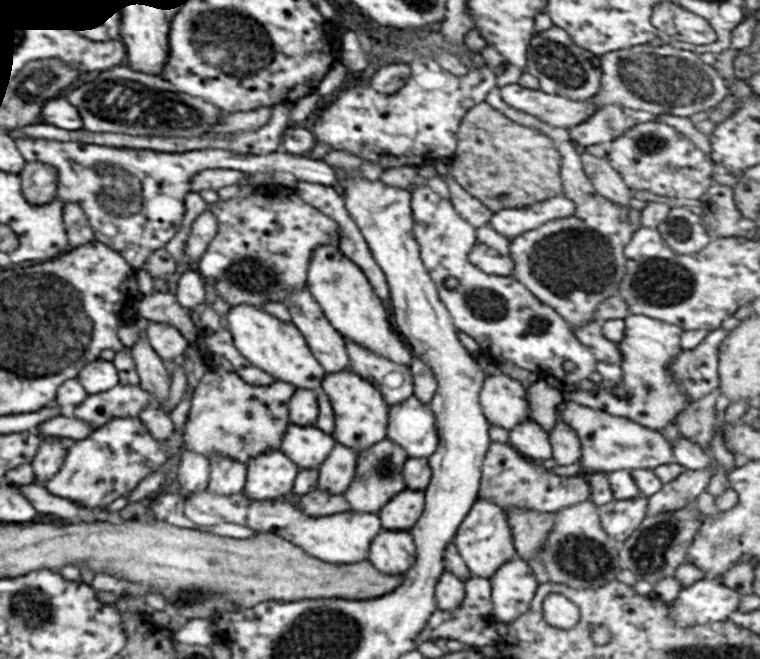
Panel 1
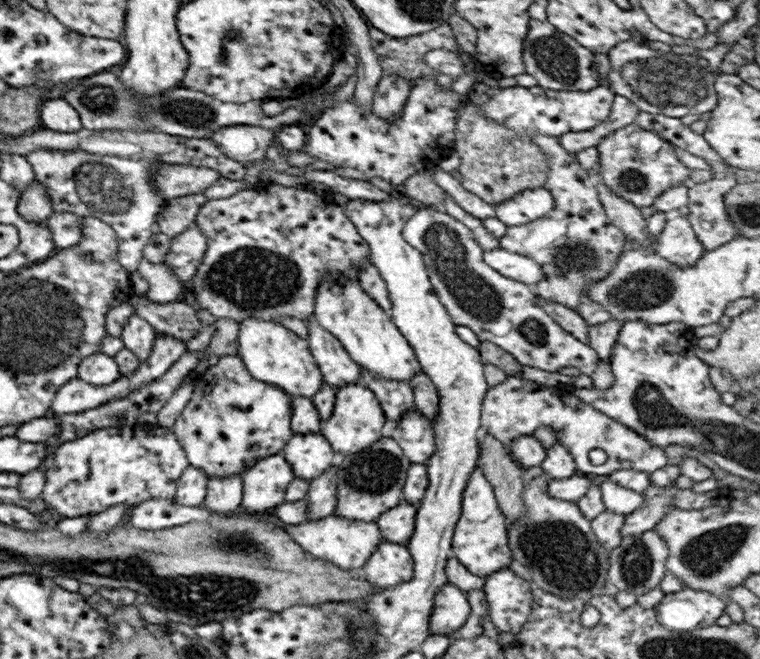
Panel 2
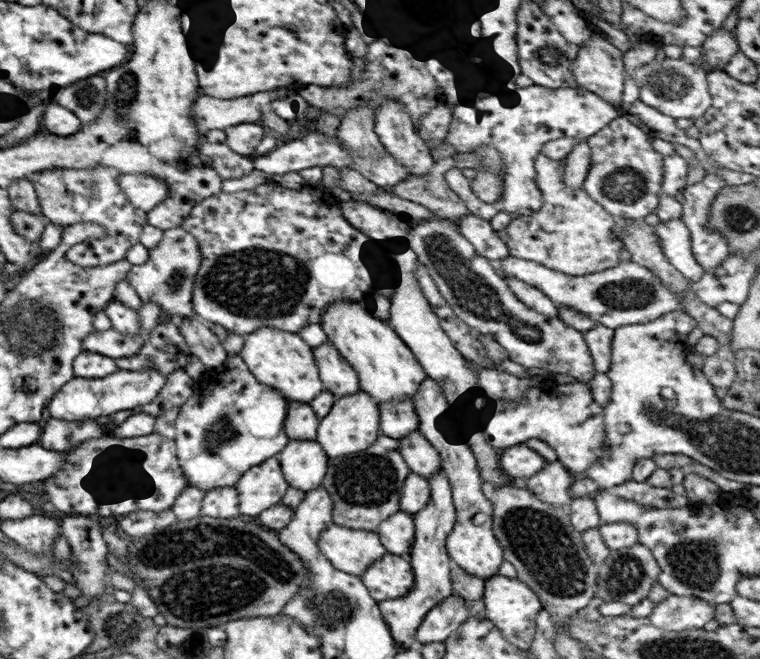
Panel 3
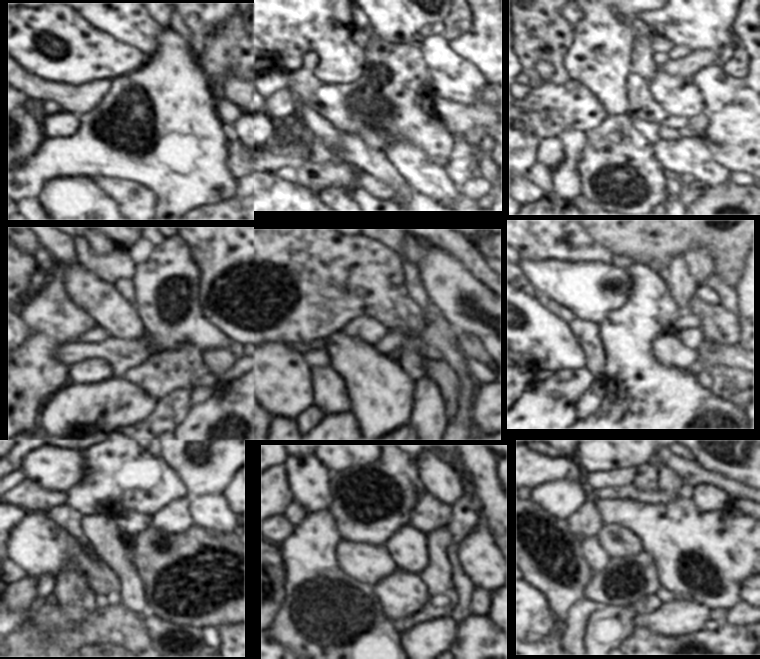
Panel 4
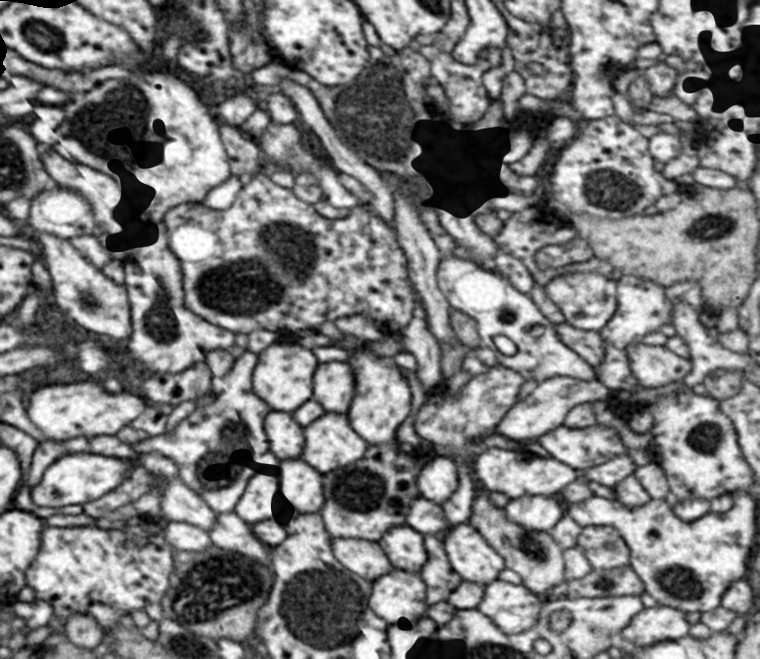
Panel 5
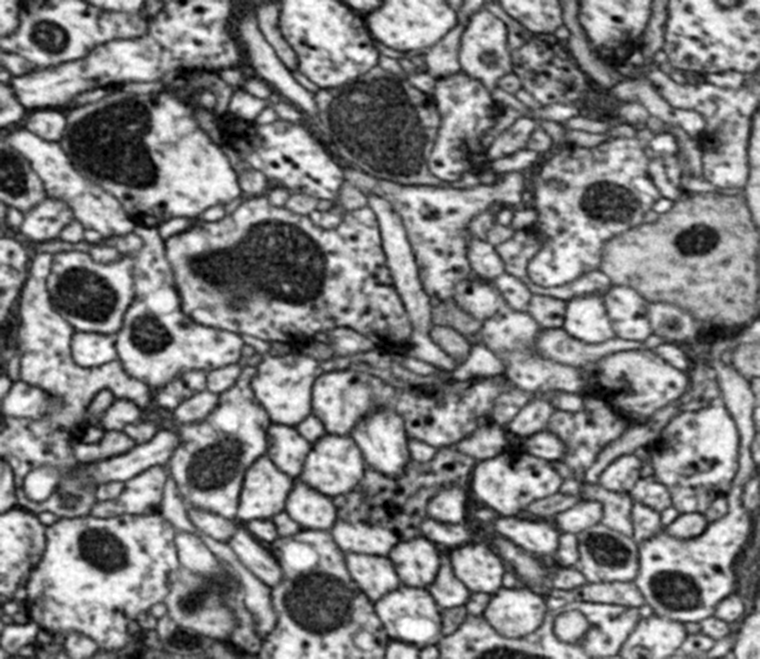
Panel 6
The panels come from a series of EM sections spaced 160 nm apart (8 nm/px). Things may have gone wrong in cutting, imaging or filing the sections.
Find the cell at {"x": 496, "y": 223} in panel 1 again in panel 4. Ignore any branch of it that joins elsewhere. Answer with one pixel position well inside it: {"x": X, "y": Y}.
{"x": 518, "y": 127}

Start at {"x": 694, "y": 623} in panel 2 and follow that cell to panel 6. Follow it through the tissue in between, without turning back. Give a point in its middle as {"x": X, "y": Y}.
{"x": 655, "y": 638}

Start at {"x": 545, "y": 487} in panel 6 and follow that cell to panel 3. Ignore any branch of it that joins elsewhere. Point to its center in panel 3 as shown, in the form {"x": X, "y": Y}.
{"x": 517, "y": 462}

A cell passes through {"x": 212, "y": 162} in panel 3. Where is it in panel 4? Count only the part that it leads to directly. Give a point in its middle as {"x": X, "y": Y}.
{"x": 242, "y": 161}

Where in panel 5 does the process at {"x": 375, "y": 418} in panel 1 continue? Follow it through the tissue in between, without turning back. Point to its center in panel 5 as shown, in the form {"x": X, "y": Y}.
{"x": 330, "y": 444}

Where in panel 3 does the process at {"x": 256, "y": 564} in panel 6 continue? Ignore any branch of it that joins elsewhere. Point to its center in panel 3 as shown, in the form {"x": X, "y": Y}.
{"x": 222, "y": 503}

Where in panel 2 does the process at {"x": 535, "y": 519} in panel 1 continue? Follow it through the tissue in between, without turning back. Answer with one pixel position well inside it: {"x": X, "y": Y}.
{"x": 507, "y": 479}

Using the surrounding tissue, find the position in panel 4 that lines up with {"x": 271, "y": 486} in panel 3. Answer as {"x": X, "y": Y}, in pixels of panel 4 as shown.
{"x": 278, "y": 491}

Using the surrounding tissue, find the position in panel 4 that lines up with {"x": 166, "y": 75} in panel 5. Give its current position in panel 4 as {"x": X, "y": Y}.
{"x": 177, "y": 82}

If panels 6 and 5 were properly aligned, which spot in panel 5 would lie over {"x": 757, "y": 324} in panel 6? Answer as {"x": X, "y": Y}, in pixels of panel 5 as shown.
{"x": 754, "y": 319}

